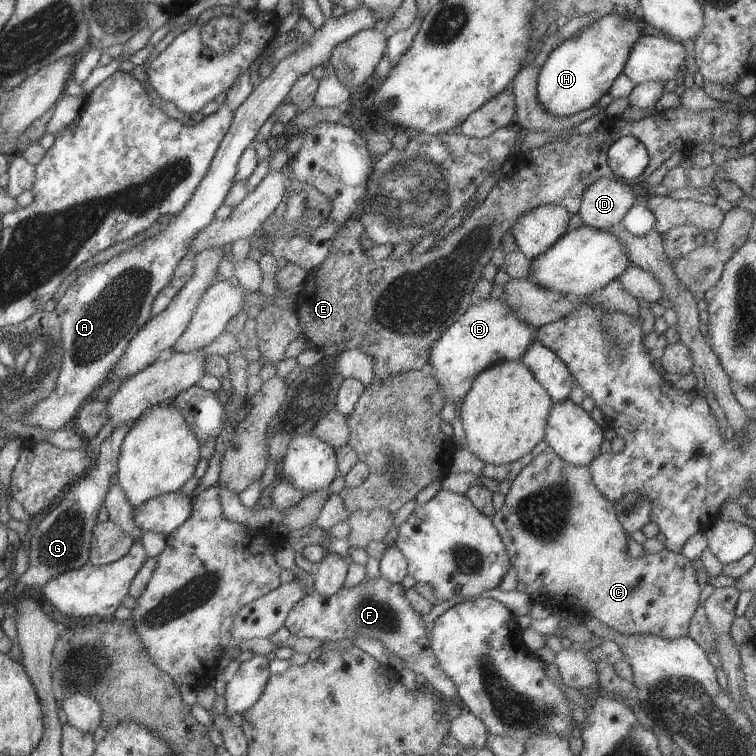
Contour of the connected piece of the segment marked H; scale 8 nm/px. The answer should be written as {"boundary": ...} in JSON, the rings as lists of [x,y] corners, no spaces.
{"boundary":[[[614,14],[600,15],[591,24],[581,27],[575,36],[571,36],[559,43],[546,57],[539,67],[536,78],[536,99],[540,107],[556,117],[568,117],[585,109],[594,107],[598,100],[607,93],[615,77],[622,72],[631,45],[642,34],[645,22],[638,14],[630,14],[620,17]]]}

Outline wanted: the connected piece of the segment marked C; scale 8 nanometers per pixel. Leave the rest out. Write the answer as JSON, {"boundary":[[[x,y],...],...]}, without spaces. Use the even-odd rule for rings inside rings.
{"boundary":[[[547,449],[533,457],[511,481],[510,489],[504,496],[504,503],[499,510],[492,514],[491,520],[499,538],[503,541],[504,547],[507,549],[508,559],[510,565],[515,569],[518,582],[525,585],[524,592],[528,595],[537,592],[537,595],[533,599],[533,605],[537,602],[543,602],[543,596],[548,596],[548,602],[553,607],[557,607],[558,609],[562,607],[565,609],[565,612],[574,615],[577,621],[581,623],[585,622],[587,618],[593,617],[600,620],[601,623],[606,624],[607,627],[618,630],[626,635],[647,633],[668,639],[687,635],[691,615],[698,607],[697,598],[699,598],[700,592],[699,584],[697,584],[697,580],[695,579],[695,570],[692,562],[687,560],[681,553],[672,553],[667,549],[660,550],[654,554],[643,555],[636,559],[629,557],[626,553],[625,531],[615,516],[613,505],[593,484],[589,466],[569,464],[561,460],[555,452]]]}

